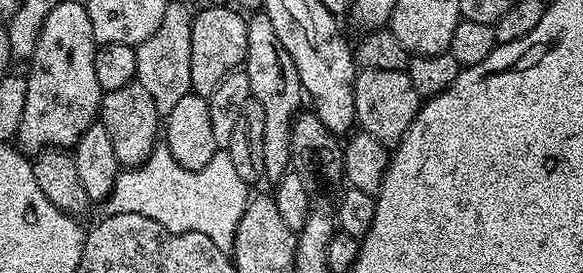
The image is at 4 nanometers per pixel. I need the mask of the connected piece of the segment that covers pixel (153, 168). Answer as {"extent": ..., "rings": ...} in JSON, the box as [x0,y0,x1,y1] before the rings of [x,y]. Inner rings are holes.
{"extent":[106,144,251,253],"rings":[[[165,144],[154,147],[143,165],[128,167],[118,173],[112,192],[106,198],[106,213],[141,215],[163,224],[172,234],[197,232],[207,236],[220,251],[232,253],[235,230],[239,226],[251,196],[228,151],[218,150],[207,166],[189,171],[177,164]]]}

